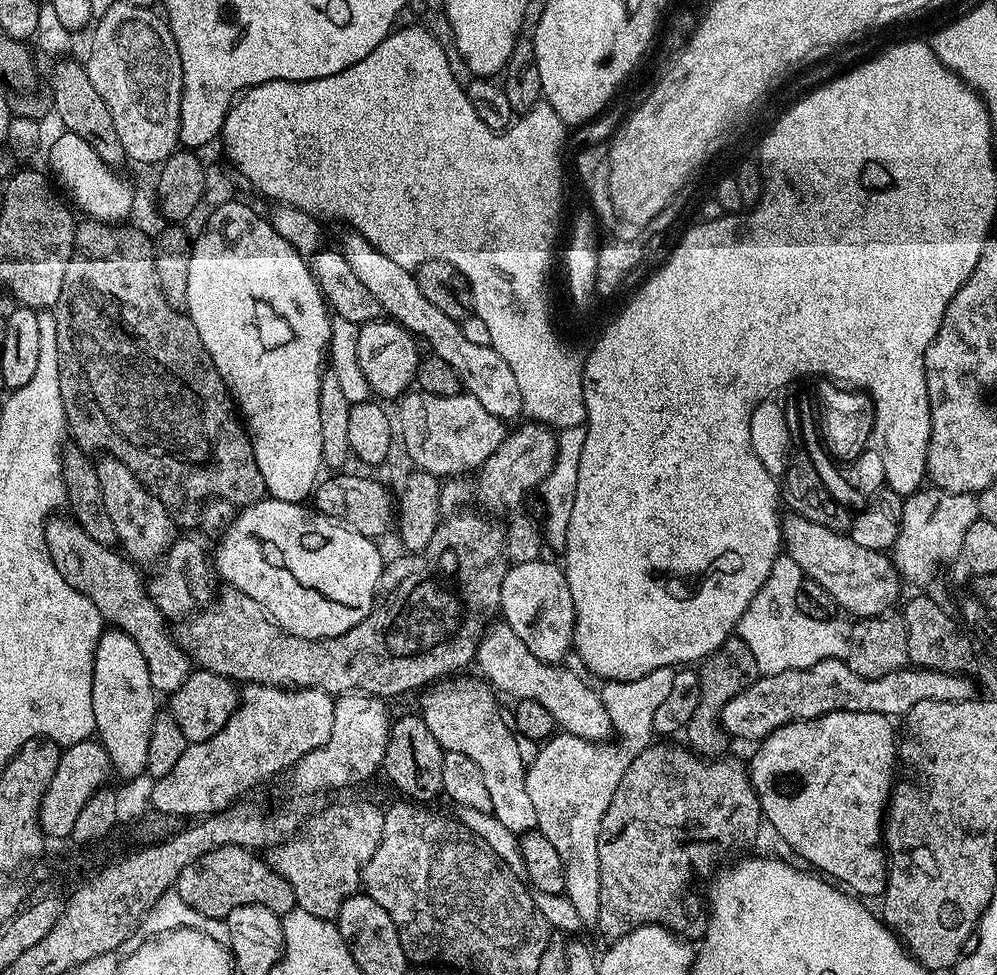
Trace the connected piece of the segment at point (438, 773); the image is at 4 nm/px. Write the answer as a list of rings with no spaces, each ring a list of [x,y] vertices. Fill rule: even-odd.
[[[423,715],[404,716],[401,720],[398,718],[391,721],[389,730],[389,742],[385,750],[385,758],[383,762],[382,772],[388,775],[388,780],[400,792],[405,792],[405,797],[411,798],[416,802],[432,802],[437,795],[443,793],[442,786],[442,762],[444,761],[444,747],[438,742],[438,738],[434,738],[434,734],[430,734],[430,726],[426,726]]]

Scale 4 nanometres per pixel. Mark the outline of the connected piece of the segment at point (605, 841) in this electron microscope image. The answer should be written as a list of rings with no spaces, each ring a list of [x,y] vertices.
[[[656,742],[645,748],[643,752],[635,753],[630,766],[626,770],[626,774],[622,774],[622,782],[618,782],[618,790],[614,790],[614,798],[610,798],[610,806],[606,806],[606,814],[602,818],[600,833],[598,834],[598,870],[600,871],[600,881],[602,882],[598,931],[605,936],[605,941],[611,942],[622,938],[626,934],[630,934],[630,930],[634,930],[643,924],[660,924],[689,942],[703,940],[708,929],[708,910],[702,892],[692,888],[692,872],[710,871],[709,873],[711,873],[717,867],[715,864],[727,852],[734,851],[739,840],[744,840],[747,836],[754,835],[756,823],[761,823],[760,803],[752,785],[752,778],[748,775],[748,764],[745,761],[728,760],[729,758],[706,760],[697,756],[695,752],[687,747],[684,748],[675,748],[672,742]]]

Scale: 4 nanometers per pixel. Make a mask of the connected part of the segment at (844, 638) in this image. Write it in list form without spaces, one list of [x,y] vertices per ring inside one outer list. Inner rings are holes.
[[[782,554],[770,570],[770,578],[762,582],[762,590],[754,594],[750,606],[742,614],[738,635],[754,653],[761,676],[782,674],[795,668],[809,668],[823,660],[838,660],[847,657],[848,639],[852,637],[849,621],[843,618],[815,620],[806,618],[798,610],[796,585],[800,567],[794,558]]]

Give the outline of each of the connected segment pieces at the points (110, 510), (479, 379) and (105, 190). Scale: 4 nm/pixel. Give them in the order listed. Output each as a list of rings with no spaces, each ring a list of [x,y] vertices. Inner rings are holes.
[[[119,458],[97,460],[94,467],[98,483],[101,486],[107,513],[110,514],[114,529],[117,530],[118,544],[123,555],[136,566],[159,565],[168,555],[168,548],[178,539],[176,524],[172,521],[173,513],[153,492],[148,491],[148,487]]]
[[[351,230],[345,231],[339,247],[342,249],[346,262],[350,262],[350,270],[362,281],[362,286],[378,298],[378,306],[385,317],[391,318],[402,325],[413,336],[426,338],[433,346],[432,355],[442,358],[456,371],[463,391],[467,395],[478,398],[490,414],[499,420],[511,422],[522,412],[522,394],[518,390],[518,382],[510,371],[510,366],[502,362],[502,358],[490,346],[480,346],[470,342],[461,328],[461,321],[450,318],[450,314],[442,314],[422,290],[418,290],[415,275],[409,269],[398,266],[394,258],[386,258],[382,250],[375,248],[365,236]]]
[[[61,131],[59,135],[48,152],[48,160],[52,163],[51,175],[55,183],[68,191],[67,199],[77,209],[80,207],[85,212],[85,217],[99,223],[119,225],[127,221],[124,219],[131,214],[132,203],[136,200],[131,182],[126,177],[119,176],[115,167],[104,164],[102,158],[98,158],[98,154],[94,154],[94,150],[90,150],[90,146],[86,146],[86,142],[78,138],[78,134]]]

